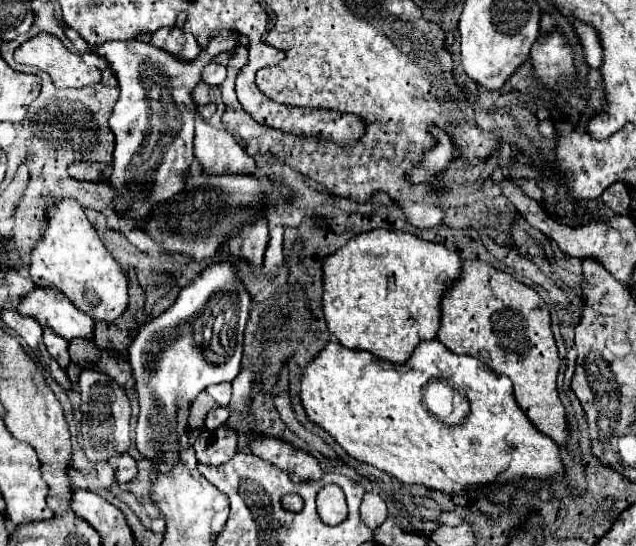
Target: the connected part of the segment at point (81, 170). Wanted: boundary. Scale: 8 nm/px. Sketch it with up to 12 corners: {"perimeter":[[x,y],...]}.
{"perimeter":[[74,162],[70,176],[86,182],[104,182],[110,176],[108,164]]}

